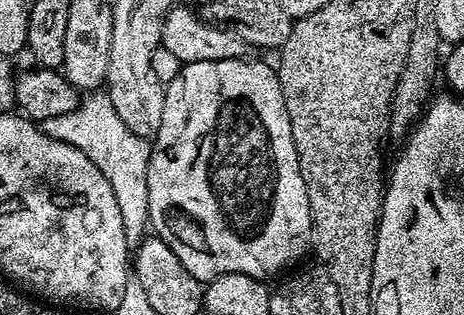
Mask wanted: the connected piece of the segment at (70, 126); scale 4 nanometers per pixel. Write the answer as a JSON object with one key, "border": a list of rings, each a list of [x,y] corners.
{"border":[[[92,94],[83,101],[80,107],[70,114],[58,114],[56,118],[46,118],[42,122],[44,133],[74,145],[110,182],[114,190],[114,198],[118,198],[118,211],[122,213],[122,230],[129,246],[135,246],[144,239],[149,227],[148,211],[150,210],[150,194],[146,186],[148,159],[152,153],[149,141],[143,136],[136,136],[122,118],[118,118],[118,110],[110,102],[106,94]]]}

